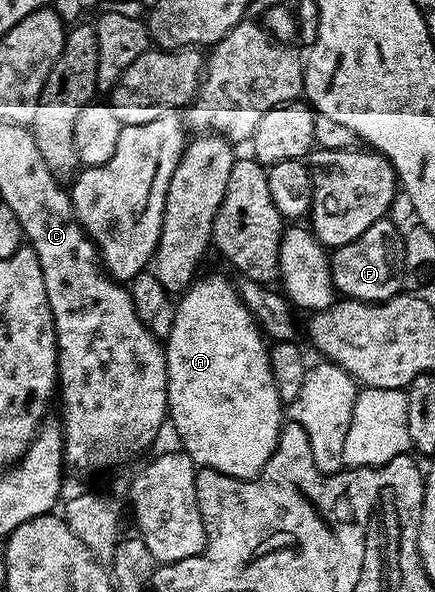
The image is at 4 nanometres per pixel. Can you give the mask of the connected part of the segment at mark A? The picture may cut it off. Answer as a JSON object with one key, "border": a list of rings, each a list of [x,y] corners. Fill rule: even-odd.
{"border":[[[209,275],[198,278],[189,286],[189,290],[184,292],[176,300],[177,312],[175,313],[175,325],[171,325],[171,333],[169,338],[164,340],[165,360],[167,361],[167,397],[169,398],[169,406],[167,408],[168,418],[171,420],[171,427],[177,430],[177,435],[181,438],[180,446],[186,455],[193,458],[193,462],[198,468],[210,467],[224,475],[230,475],[236,479],[253,479],[261,470],[263,465],[267,465],[267,461],[271,457],[271,453],[275,453],[277,442],[281,436],[283,426],[283,404],[279,393],[275,389],[275,377],[273,376],[273,366],[269,360],[271,350],[270,344],[267,342],[266,336],[260,327],[257,326],[255,317],[249,312],[248,305],[241,300],[241,292],[229,279],[224,279],[221,275]]]}

